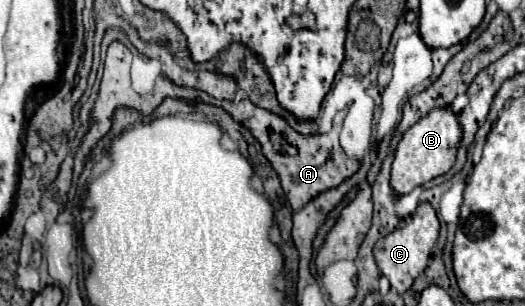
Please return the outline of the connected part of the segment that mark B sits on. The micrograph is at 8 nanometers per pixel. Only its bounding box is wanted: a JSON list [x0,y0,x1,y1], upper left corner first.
[390,109,462,195]

